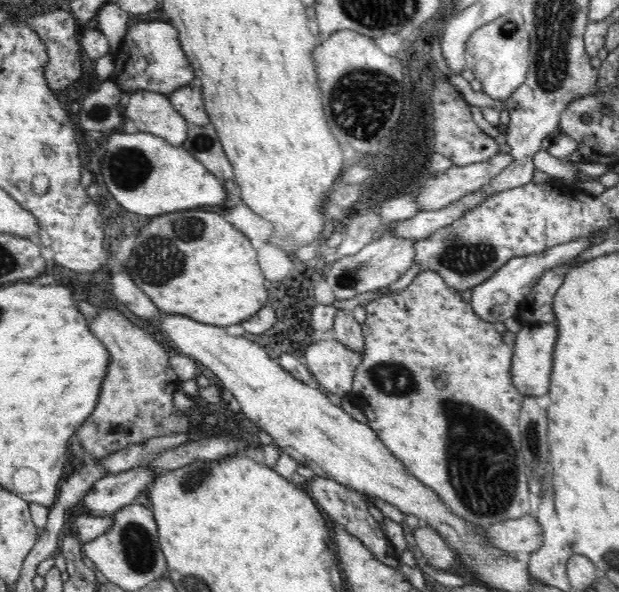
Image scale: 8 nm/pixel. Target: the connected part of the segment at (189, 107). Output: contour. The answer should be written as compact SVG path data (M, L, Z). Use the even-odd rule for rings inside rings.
M194 82L184 85L167 95L172 106L188 121L198 126L210 123L205 110L201 86Z

